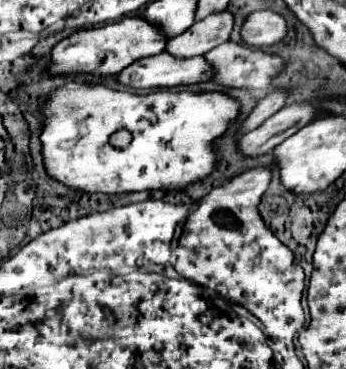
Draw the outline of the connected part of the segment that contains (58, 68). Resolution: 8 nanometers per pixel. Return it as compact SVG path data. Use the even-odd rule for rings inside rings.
M125 16L119 22L101 28L83 28L61 40L51 52L49 70L53 74L119 74L123 68L131 66L135 60L157 56L165 50L169 36L143 16Z

